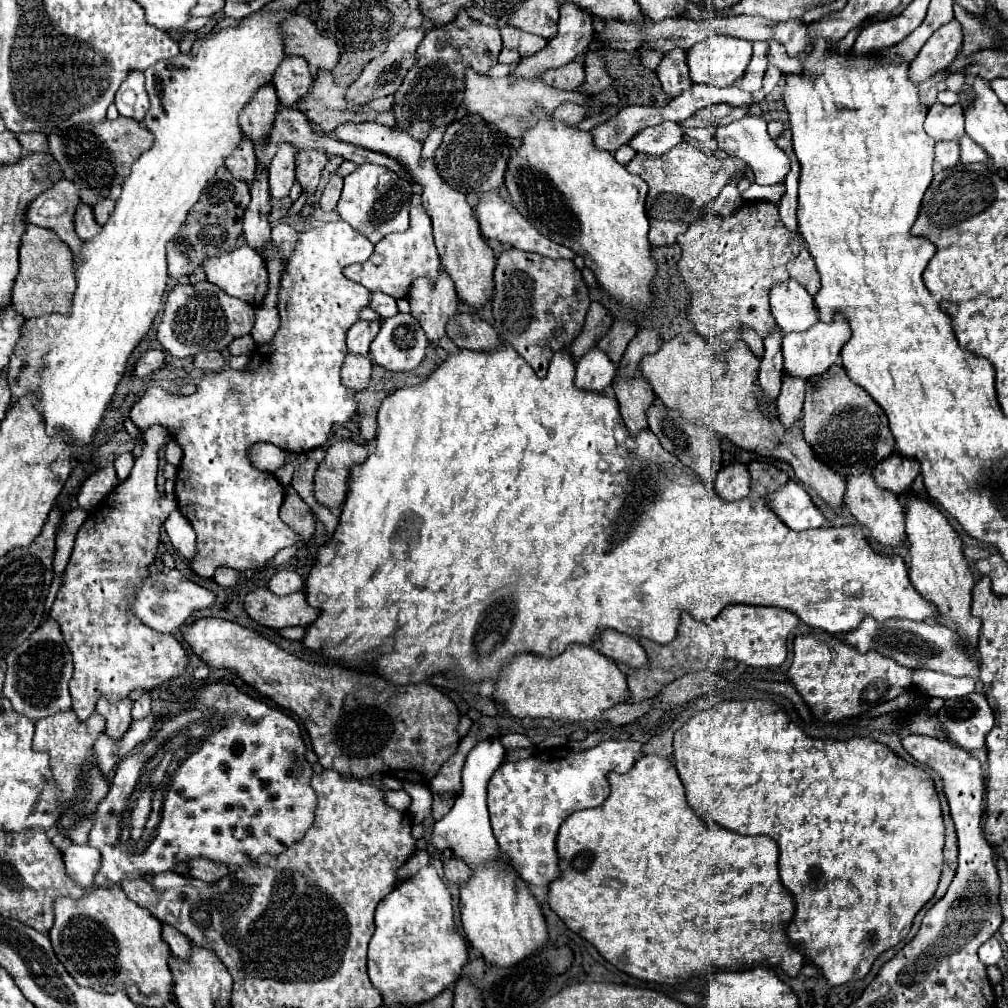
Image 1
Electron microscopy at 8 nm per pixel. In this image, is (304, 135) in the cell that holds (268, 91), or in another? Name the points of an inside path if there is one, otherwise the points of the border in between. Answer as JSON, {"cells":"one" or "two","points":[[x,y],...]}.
{"cells":"two","points":[[257,152],[264,145],[264,142],[267,142],[268,134],[271,134],[271,129],[274,125],[275,117],[280,104]]}

